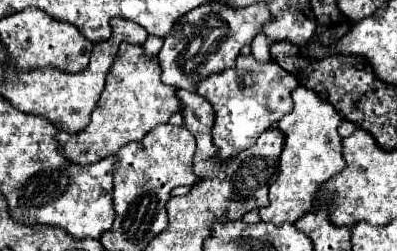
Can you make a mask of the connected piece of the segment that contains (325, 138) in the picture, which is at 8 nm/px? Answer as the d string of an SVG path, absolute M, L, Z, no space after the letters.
M302 85L292 91L292 99L294 109L278 121L278 129L284 133L280 175L270 187L270 205L260 209L260 219L274 225L296 223L312 209L312 193L316 193L318 185L326 183L330 177L340 173L340 169L344 169L344 159L340 153L342 137L336 131L344 121L342 115L332 107L330 101Z

